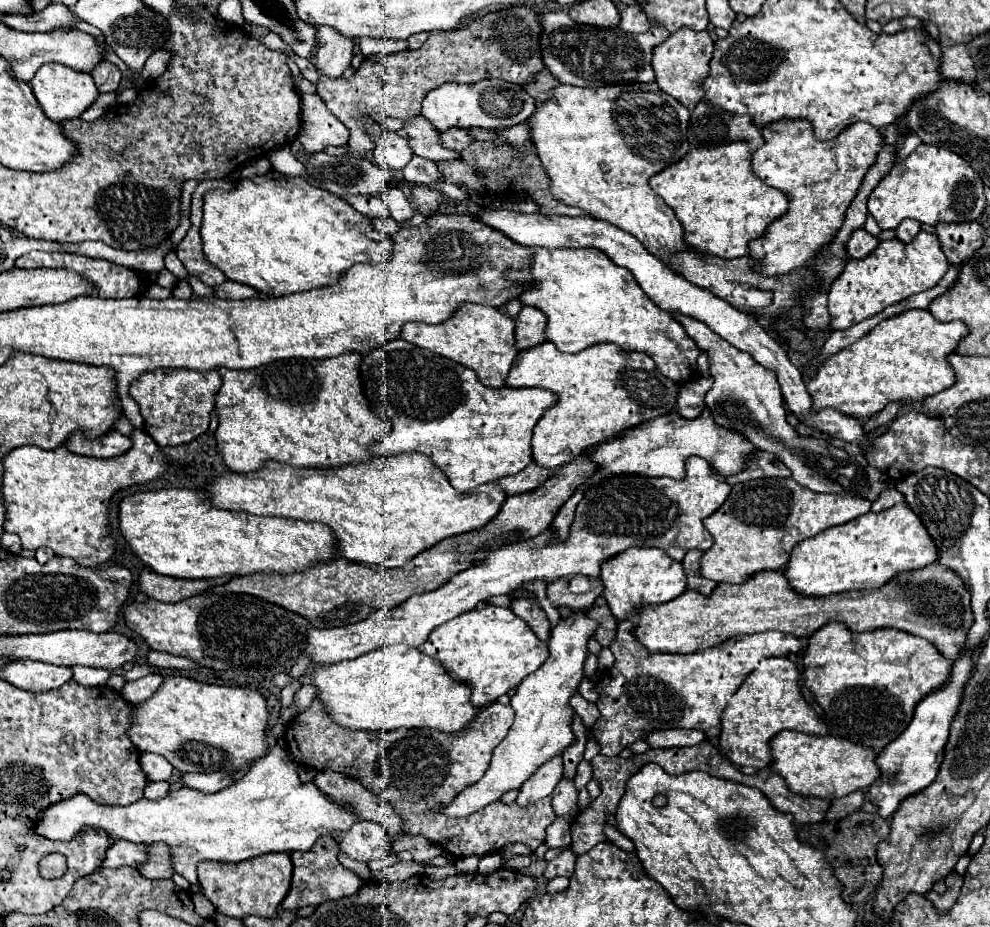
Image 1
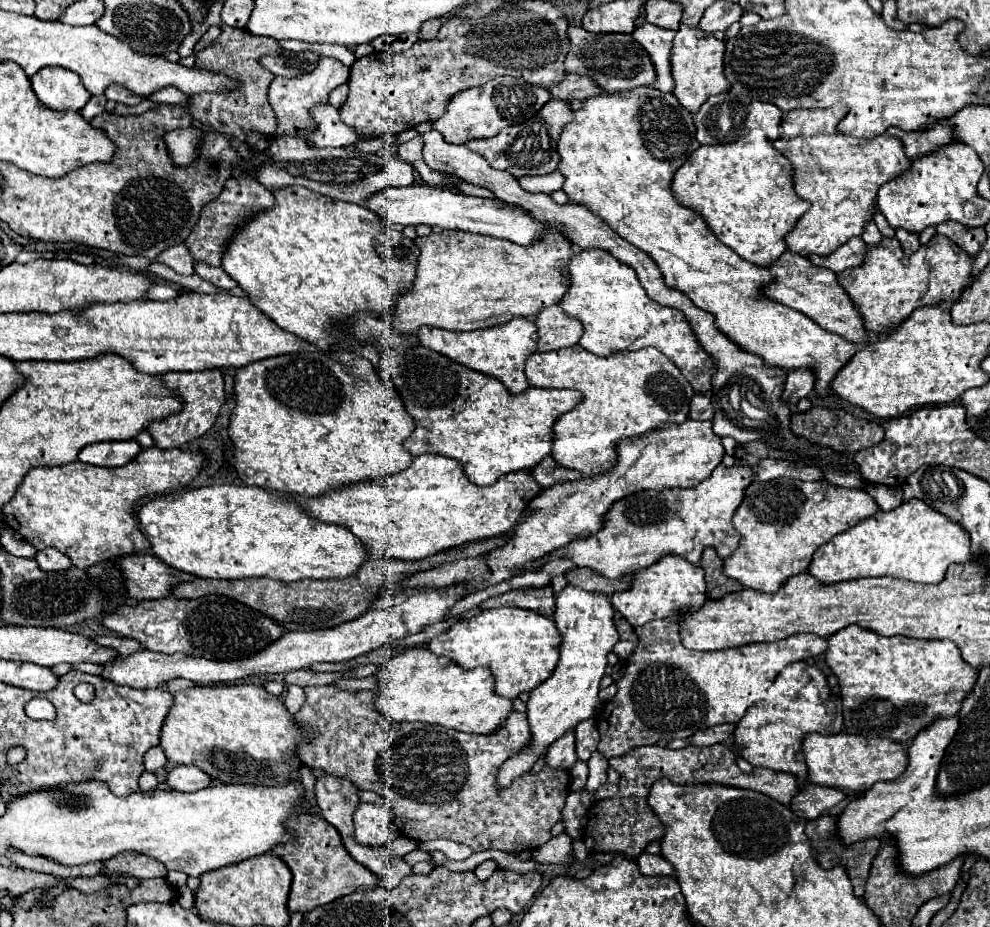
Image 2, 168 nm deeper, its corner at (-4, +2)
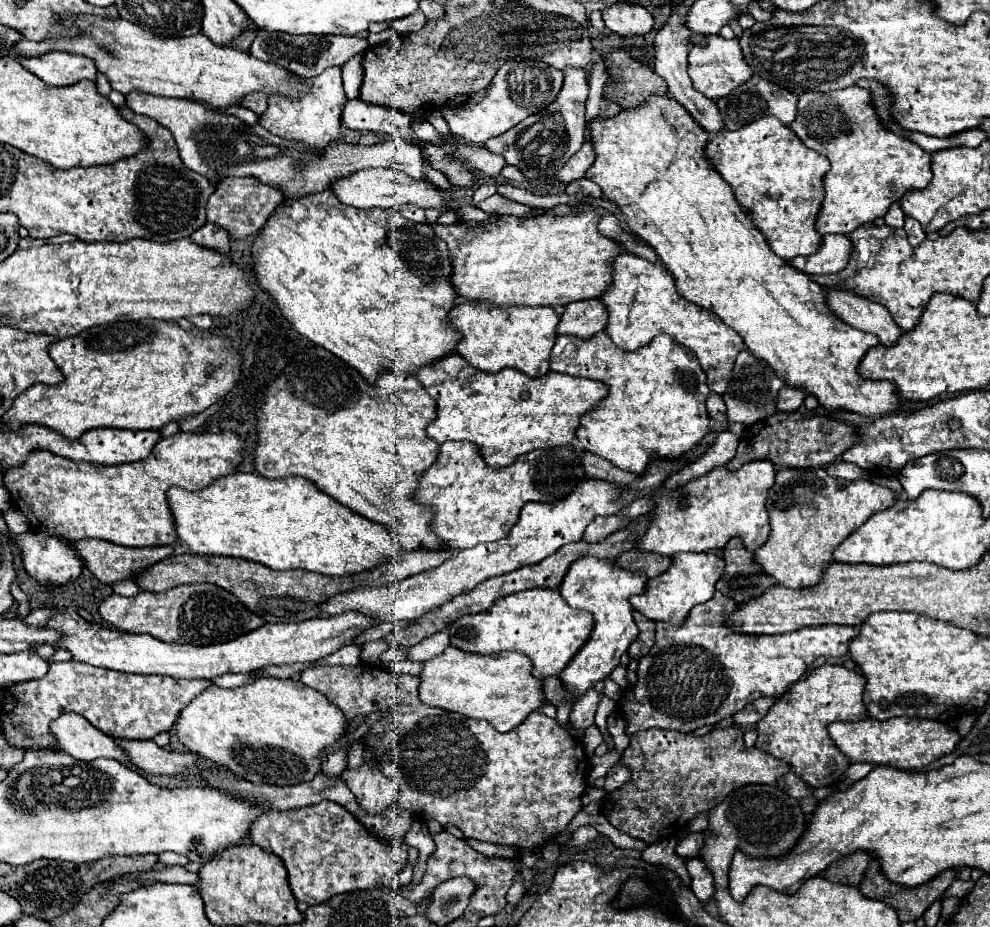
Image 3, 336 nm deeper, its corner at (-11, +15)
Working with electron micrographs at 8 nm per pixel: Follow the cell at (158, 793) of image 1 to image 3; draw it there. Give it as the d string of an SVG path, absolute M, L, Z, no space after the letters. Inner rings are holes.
M62 713L56 721L52 721L50 731L58 741L58 747L80 761L108 757L130 765L130 759L122 753L122 749L114 745L114 739L92 727L82 715Z

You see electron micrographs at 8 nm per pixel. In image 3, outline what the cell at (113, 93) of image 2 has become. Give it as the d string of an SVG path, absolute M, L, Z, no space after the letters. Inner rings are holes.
M128 93L126 105L140 115L148 115L166 129L170 129L180 159L184 165L208 179L224 177L254 177L264 185L280 189L286 197L302 197L318 193L334 185L338 177L348 177L354 169L388 167L402 171L414 179L422 179L422 153L420 147L408 143L406 139L386 139L376 145L352 145L344 141L332 141L326 149L314 153L308 145L298 141L286 141L262 129L262 125L246 125L236 117L222 115L206 109L196 101L150 97L148 93Z

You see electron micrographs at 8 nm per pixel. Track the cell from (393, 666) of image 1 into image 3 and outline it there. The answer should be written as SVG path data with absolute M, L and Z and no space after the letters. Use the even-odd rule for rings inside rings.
M450 645L442 655L422 663L422 671L418 673L418 697L424 705L454 711L472 719L484 719L500 733L506 733L522 723L526 715L536 711L544 701L542 681L534 679L530 671L530 659L516 651L474 655Z

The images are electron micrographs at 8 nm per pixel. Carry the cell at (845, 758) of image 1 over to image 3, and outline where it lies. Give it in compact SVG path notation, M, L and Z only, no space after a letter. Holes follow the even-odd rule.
M892 717L888 721L878 719L862 719L856 723L830 723L828 725L830 739L834 745L852 761L852 763L870 763L870 765L890 765L890 767L926 767L934 759L952 753L956 743L960 741L960 735L954 731L948 731L946 725L938 721L928 719L916 719L916 717Z

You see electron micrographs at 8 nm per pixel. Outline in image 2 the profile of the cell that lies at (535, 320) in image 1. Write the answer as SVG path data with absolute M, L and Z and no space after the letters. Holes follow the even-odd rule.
M559 306L541 310L535 324L539 328L539 352L575 346L583 334L581 320L565 314Z

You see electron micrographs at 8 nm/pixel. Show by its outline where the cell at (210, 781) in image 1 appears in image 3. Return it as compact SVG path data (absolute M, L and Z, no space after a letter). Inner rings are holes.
M116 741L132 759L132 763L146 773L158 775L180 775L190 771L198 761L200 755L196 753L174 753L160 749L154 741Z

